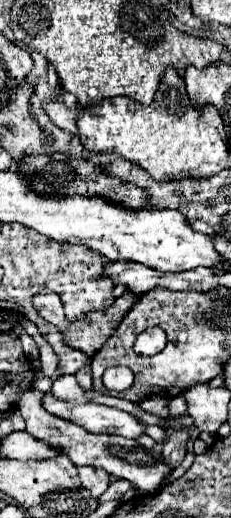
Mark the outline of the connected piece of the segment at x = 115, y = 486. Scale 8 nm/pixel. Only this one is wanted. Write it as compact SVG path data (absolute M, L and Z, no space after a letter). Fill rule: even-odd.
M115 480L115 482L111 482L111 484L109 484L107 492L99 498L99 502L105 502L105 500L121 500L121 496L123 496L127 490L131 490L131 488L133 488L133 484L131 484L131 482Z

